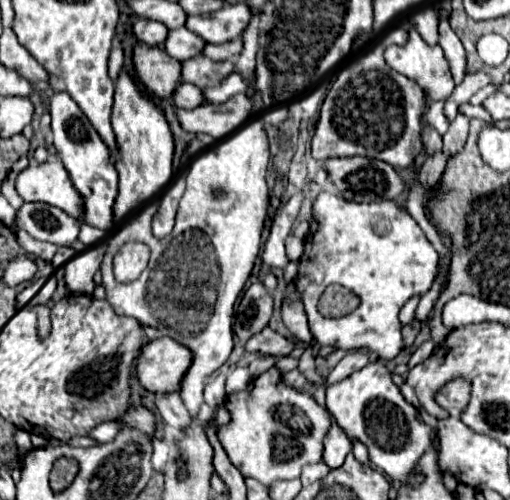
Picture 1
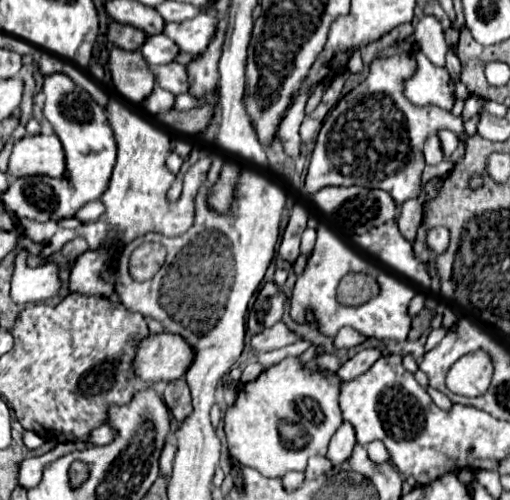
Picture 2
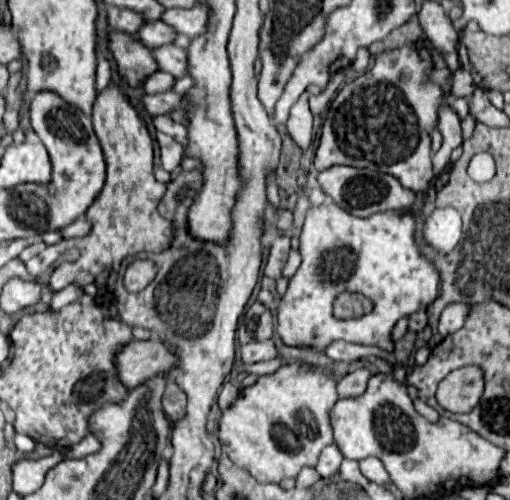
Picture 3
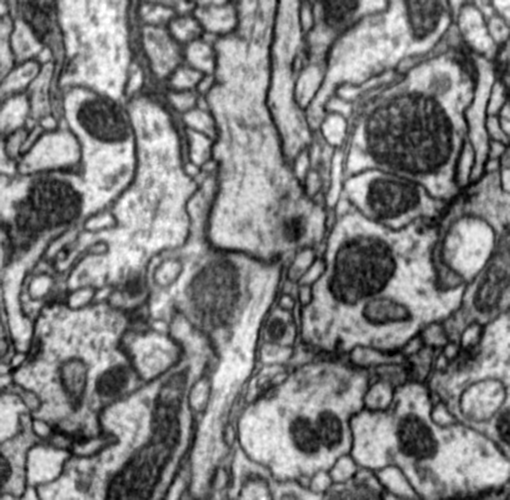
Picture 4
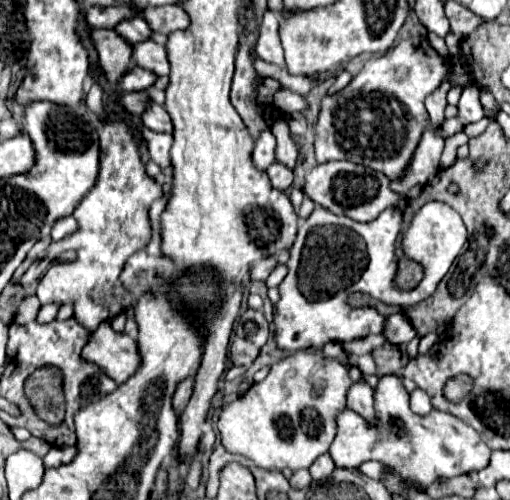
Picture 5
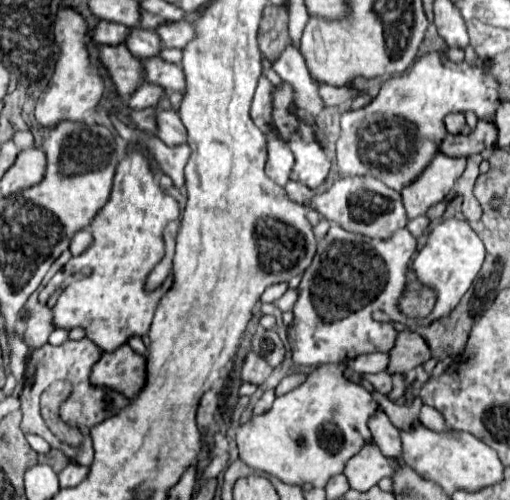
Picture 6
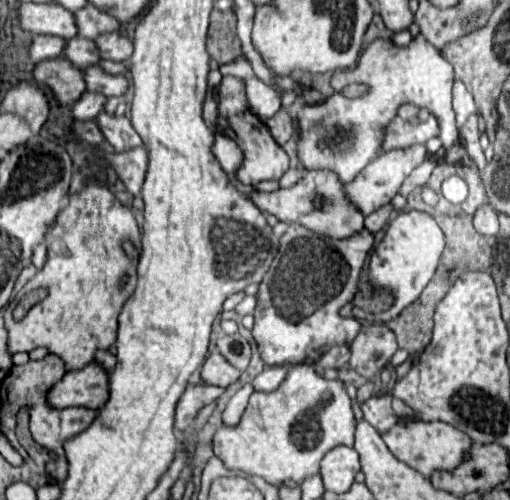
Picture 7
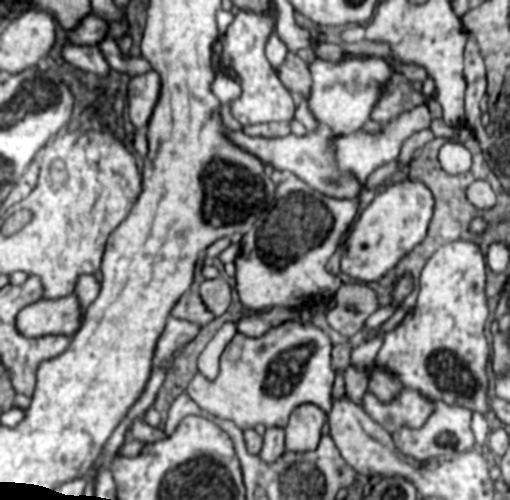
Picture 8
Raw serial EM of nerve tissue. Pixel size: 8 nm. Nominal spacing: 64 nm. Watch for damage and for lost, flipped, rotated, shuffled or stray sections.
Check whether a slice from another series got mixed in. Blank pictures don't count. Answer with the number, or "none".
none

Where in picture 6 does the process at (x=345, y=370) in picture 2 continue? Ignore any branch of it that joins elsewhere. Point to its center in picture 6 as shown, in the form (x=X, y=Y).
(x=386, y=435)

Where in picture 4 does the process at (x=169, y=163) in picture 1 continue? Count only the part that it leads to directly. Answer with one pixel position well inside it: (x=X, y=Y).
(x=152, y=215)

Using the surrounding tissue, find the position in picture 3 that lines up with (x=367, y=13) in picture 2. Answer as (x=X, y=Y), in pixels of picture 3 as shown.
(x=372, y=5)

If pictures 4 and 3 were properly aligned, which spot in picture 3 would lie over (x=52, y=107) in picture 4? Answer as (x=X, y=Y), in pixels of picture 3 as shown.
(x=16, y=117)

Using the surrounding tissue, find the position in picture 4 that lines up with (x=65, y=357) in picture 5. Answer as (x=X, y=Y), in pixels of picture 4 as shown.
(x=89, y=349)

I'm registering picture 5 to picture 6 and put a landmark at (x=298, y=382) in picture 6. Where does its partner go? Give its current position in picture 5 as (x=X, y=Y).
(x=279, y=364)

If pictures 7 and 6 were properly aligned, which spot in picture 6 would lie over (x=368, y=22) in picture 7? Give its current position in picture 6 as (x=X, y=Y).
(x=421, y=29)

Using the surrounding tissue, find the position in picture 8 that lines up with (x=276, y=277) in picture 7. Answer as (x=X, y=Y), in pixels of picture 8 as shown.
(x=268, y=224)

